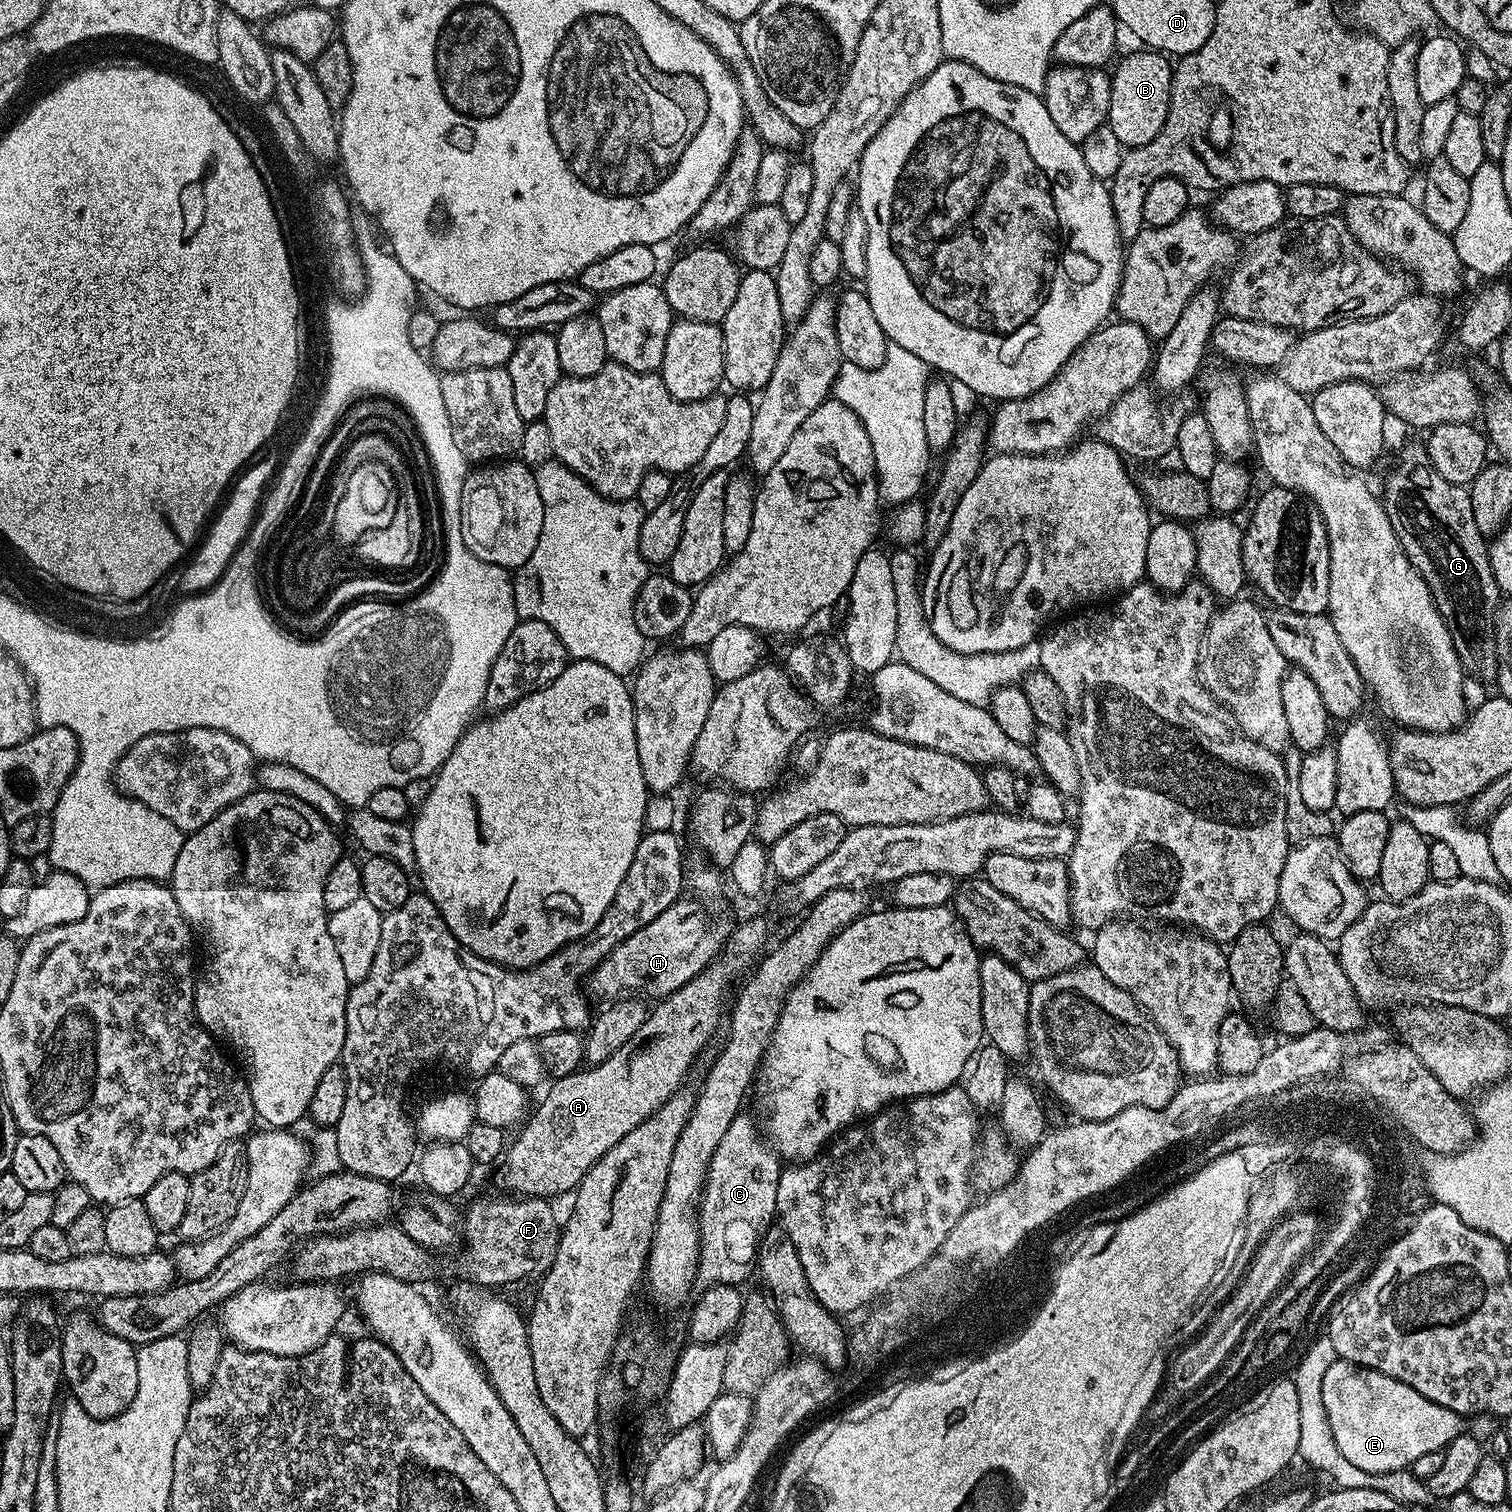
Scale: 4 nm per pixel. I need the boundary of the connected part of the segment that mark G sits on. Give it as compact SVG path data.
M1423 443L1408 444L1396 469L1388 476L1382 491L1382 503L1390 518L1390 526L1408 555L1408 561L1418 570L1426 582L1442 618L1452 635L1454 650L1462 662L1469 677L1495 681L1498 658L1496 657L1496 610L1502 603L1502 593L1496 585L1496 579L1488 557L1489 541L1478 530L1474 522L1472 493L1465 485L1446 482L1428 462L1428 449Z

